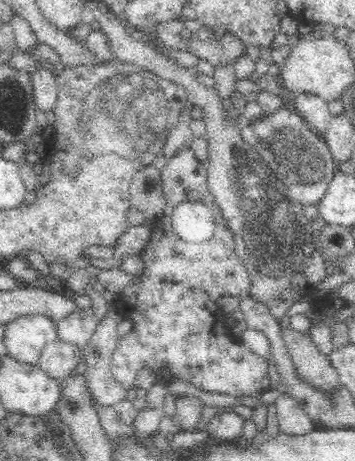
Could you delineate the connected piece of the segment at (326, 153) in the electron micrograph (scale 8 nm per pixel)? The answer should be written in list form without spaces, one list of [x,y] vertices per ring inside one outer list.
[[[257,102],[247,103],[237,119],[245,142],[261,153],[270,170],[289,187],[291,198],[303,207],[308,204],[318,206],[338,168],[323,135],[309,127],[307,121],[294,113],[291,107],[266,114]]]

